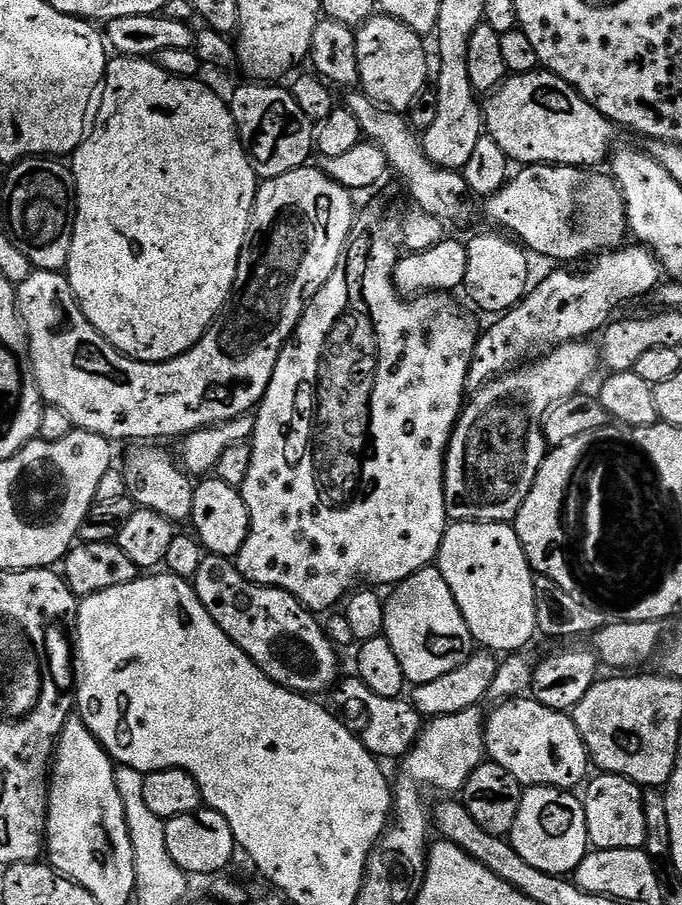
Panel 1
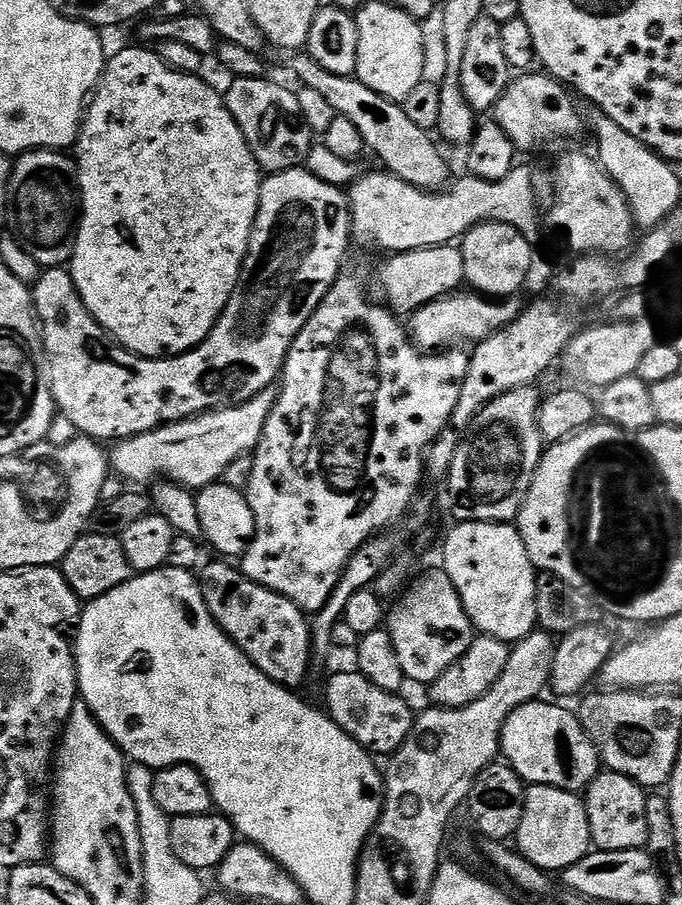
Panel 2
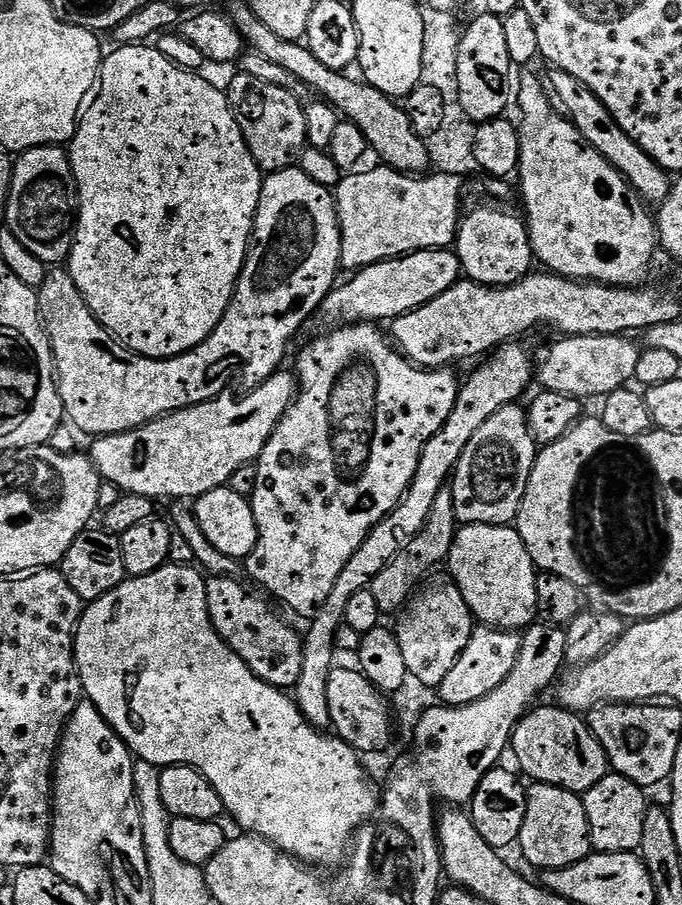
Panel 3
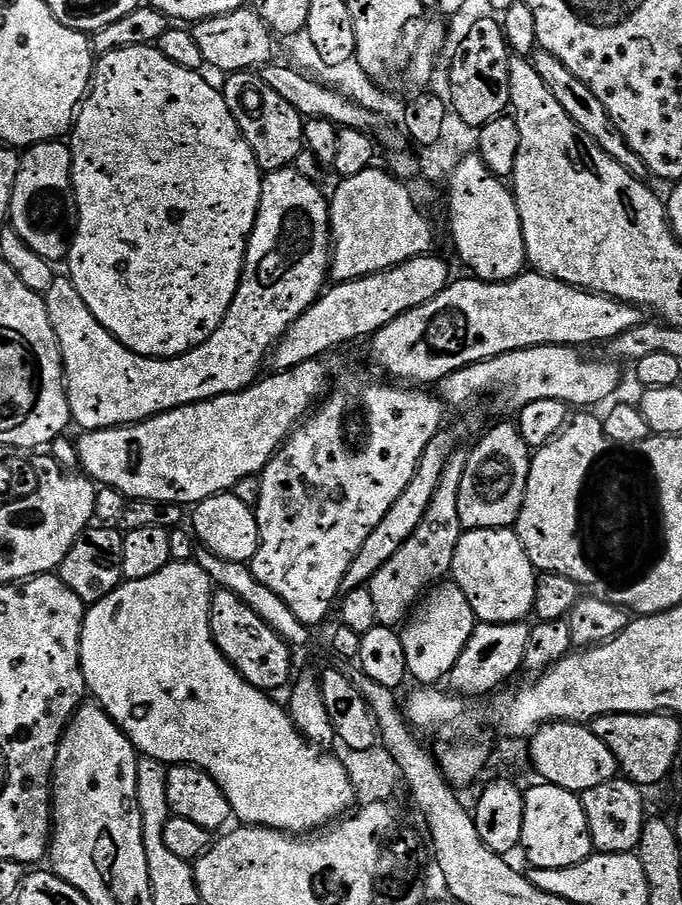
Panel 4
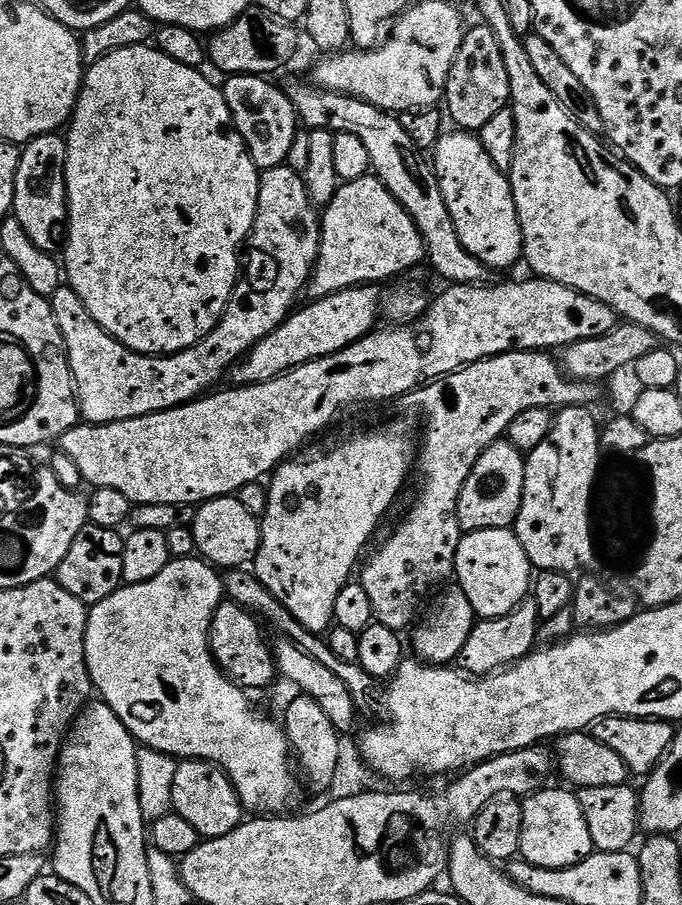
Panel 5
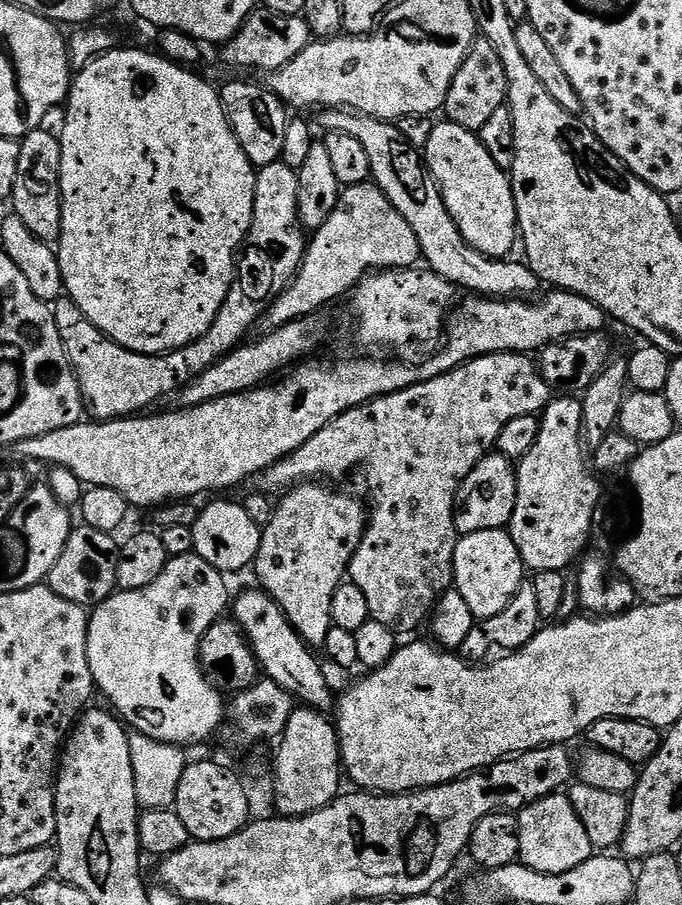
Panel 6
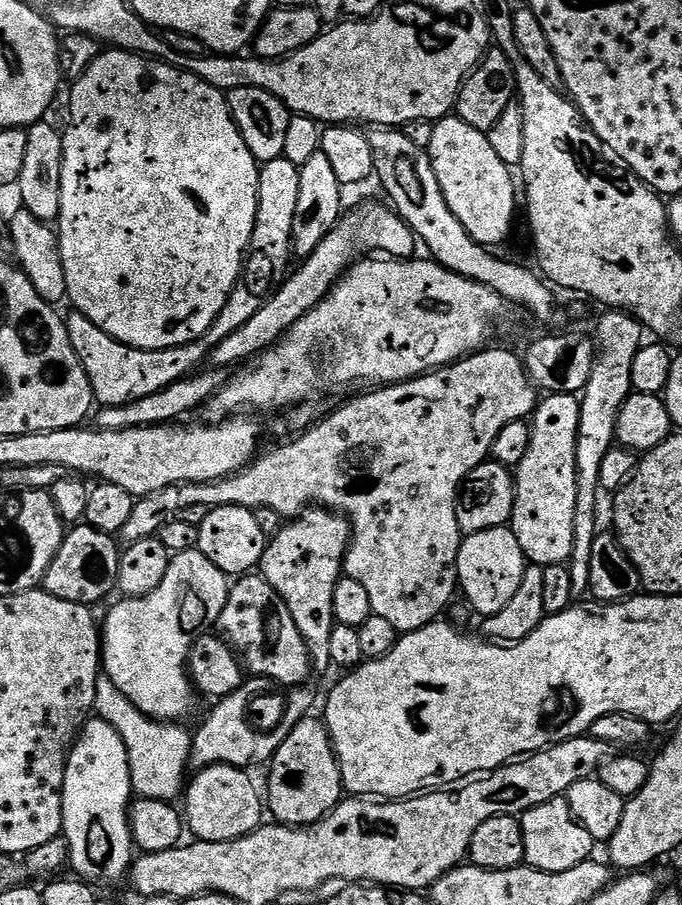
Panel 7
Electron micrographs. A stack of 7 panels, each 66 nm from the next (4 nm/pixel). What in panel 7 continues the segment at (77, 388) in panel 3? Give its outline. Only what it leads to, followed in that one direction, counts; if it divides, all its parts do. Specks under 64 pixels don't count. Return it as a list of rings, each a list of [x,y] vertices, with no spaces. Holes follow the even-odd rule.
[[[283,158],[269,160],[260,169],[260,185],[258,186],[258,210],[252,231],[252,243],[246,253],[242,265],[240,279],[232,289],[226,306],[218,314],[218,318],[198,338],[181,348],[168,348],[164,352],[147,352],[141,348],[132,348],[112,339],[90,318],[81,312],[72,310],[67,313],[66,323],[70,334],[70,346],[74,346],[74,354],[82,362],[86,374],[90,378],[92,394],[97,405],[109,408],[122,406],[126,402],[134,402],[138,398],[146,398],[146,394],[154,394],[174,382],[183,380],[185,376],[195,373],[201,367],[200,363],[207,361],[214,346],[222,342],[234,330],[246,326],[254,314],[272,293],[280,287],[282,281],[289,275],[288,263],[294,260],[292,250],[292,231],[294,230],[294,210],[298,210],[298,178],[300,170],[297,165]]]

